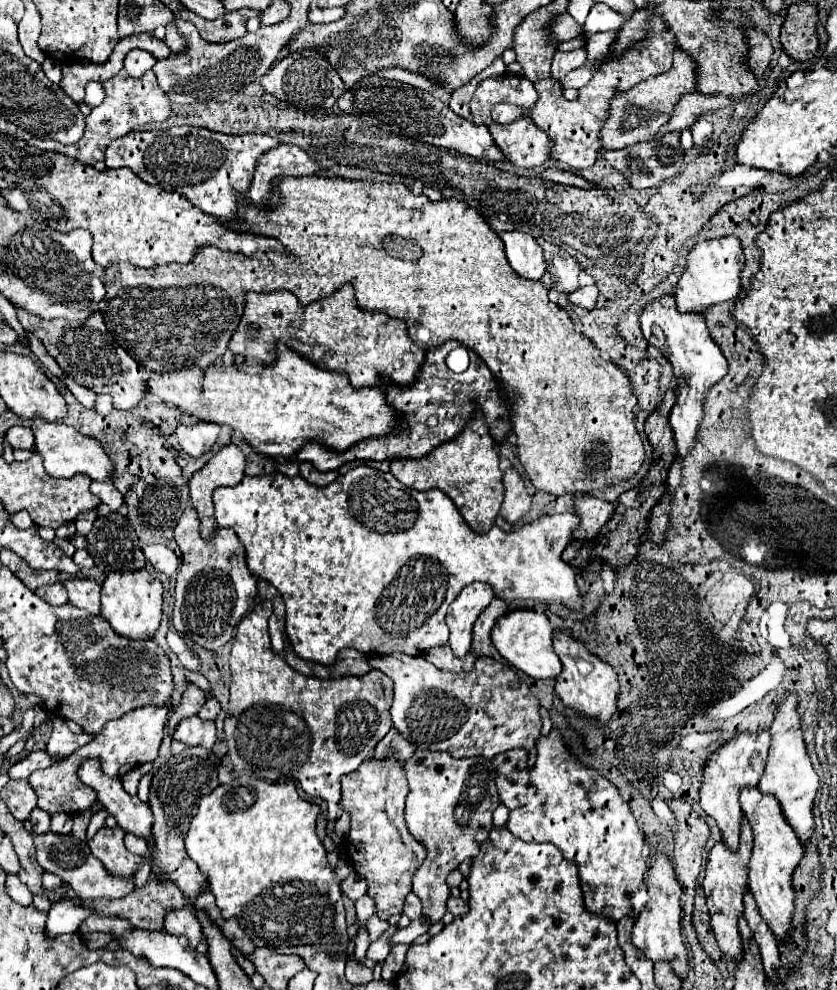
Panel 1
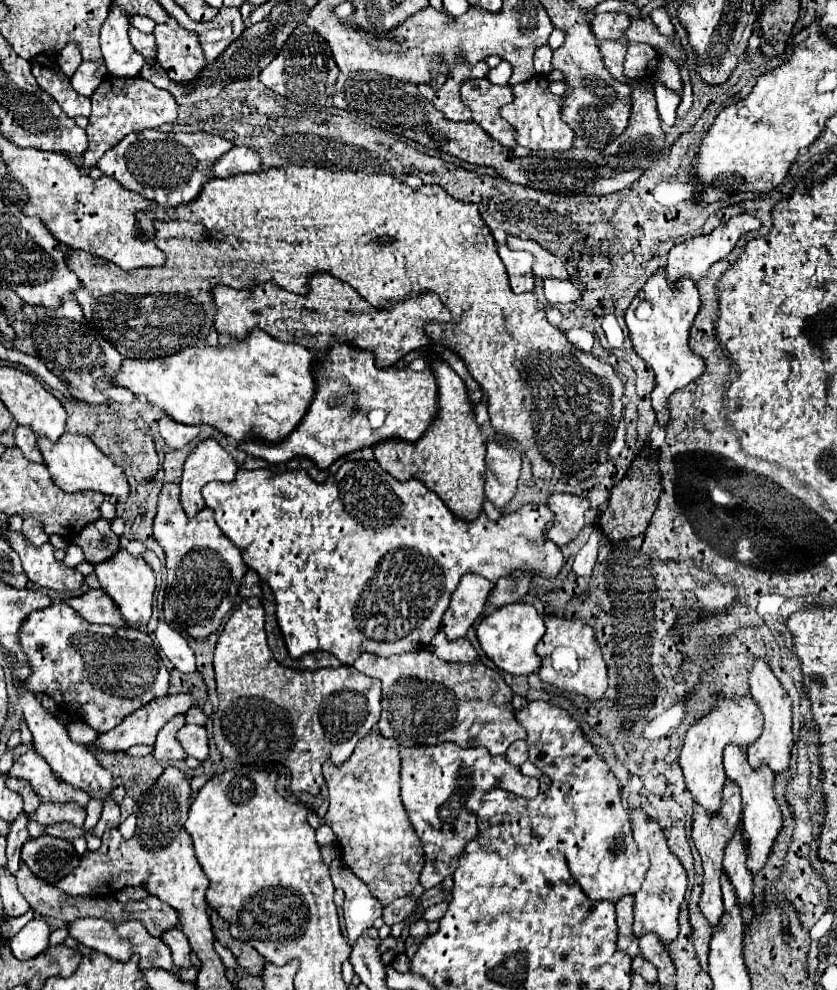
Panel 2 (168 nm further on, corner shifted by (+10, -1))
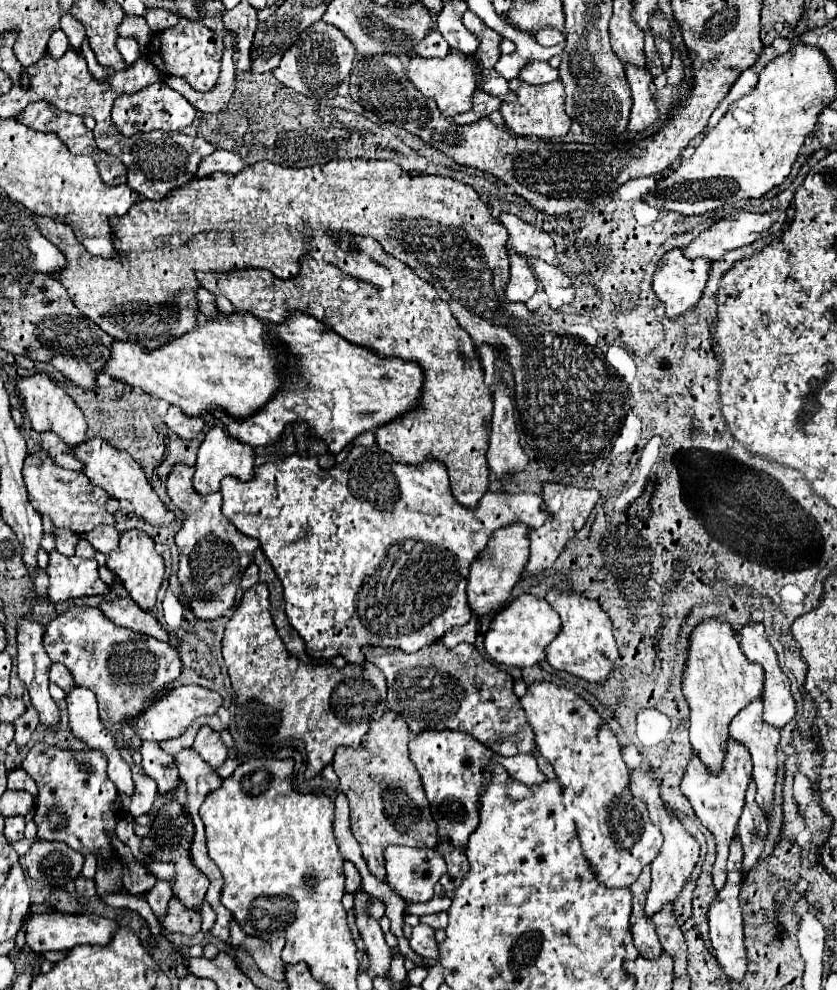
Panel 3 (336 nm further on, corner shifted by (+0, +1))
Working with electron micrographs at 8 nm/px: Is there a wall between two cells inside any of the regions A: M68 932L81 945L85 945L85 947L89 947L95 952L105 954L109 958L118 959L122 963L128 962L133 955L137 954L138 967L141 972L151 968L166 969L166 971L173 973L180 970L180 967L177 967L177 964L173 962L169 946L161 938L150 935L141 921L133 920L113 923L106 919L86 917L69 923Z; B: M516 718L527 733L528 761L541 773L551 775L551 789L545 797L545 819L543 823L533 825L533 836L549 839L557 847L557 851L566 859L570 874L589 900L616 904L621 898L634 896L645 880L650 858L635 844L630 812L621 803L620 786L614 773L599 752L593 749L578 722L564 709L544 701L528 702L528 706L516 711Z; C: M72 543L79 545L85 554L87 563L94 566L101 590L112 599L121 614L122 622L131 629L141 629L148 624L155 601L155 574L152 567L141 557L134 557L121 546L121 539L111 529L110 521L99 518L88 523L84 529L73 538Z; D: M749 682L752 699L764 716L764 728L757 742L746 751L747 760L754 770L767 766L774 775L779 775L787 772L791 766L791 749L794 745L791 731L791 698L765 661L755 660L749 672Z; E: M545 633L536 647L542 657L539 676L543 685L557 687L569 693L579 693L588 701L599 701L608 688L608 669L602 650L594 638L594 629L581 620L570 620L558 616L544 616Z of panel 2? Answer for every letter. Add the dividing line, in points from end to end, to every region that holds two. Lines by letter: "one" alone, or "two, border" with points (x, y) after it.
A: one
B: one
C: two, border (121, 547), (111, 558), (94, 566)
D: one
E: one

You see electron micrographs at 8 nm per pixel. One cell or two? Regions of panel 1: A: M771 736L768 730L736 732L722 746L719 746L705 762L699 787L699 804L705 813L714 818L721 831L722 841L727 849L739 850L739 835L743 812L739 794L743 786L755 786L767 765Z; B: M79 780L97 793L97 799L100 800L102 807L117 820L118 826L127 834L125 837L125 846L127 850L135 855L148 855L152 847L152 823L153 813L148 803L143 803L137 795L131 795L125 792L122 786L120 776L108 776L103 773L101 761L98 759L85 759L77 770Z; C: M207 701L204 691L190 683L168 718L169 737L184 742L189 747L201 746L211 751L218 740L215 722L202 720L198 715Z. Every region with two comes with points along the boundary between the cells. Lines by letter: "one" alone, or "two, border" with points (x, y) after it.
A: one
B: two, border (127, 833), (130, 832), (142, 836), (147, 841), (147, 847), (150, 851)
C: two, border (197, 715), (185, 717), (175, 727), (172, 737)

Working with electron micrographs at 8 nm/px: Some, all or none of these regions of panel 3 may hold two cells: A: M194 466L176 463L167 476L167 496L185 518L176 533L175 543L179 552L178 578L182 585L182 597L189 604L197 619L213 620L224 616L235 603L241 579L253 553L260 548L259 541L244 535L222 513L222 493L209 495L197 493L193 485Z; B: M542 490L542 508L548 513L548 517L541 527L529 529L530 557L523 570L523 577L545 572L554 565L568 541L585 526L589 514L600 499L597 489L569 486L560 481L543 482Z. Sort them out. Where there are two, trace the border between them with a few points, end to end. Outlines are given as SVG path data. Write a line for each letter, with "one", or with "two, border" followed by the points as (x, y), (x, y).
A: one
B: one

